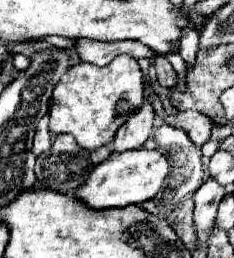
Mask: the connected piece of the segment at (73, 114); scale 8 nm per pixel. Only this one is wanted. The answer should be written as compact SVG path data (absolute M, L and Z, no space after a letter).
M120 55L106 67L94 67L90 63L78 63L70 67L70 73L62 75L62 81L54 87L50 99L50 131L70 133L88 151L94 151L114 139L120 125L126 123L130 113L144 101L142 71L138 61L130 55Z

